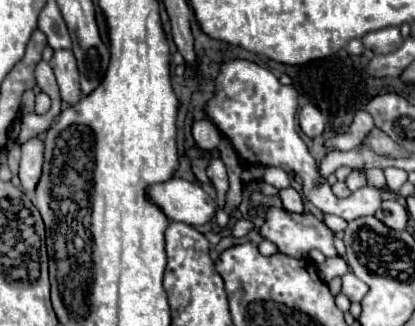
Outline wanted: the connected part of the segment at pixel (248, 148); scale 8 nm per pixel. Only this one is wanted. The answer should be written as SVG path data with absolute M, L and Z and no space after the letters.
M230 60L220 64L220 72L216 76L216 92L214 98L208 100L204 112L208 120L218 128L218 132L232 142L240 158L240 166L246 170L250 166L276 166L286 174L294 174L302 178L304 196L320 208L324 214L338 214L344 220L354 220L360 216L370 216L378 210L382 196L378 188L364 186L352 192L352 198L338 200L332 194L332 188L326 180L320 180L318 164L310 156L306 144L296 134L296 108L298 108L298 92L294 86L284 86L278 78L266 68L250 62L250 60Z

